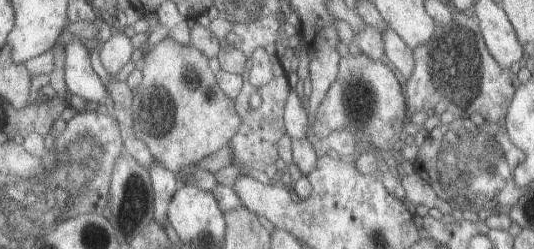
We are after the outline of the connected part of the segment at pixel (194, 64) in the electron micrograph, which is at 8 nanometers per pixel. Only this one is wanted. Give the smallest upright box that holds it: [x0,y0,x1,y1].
[132,38,242,176]

